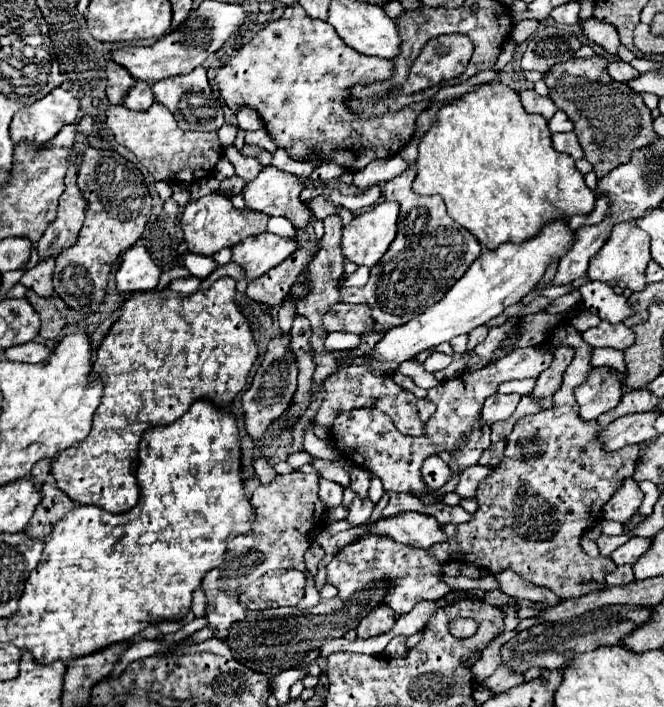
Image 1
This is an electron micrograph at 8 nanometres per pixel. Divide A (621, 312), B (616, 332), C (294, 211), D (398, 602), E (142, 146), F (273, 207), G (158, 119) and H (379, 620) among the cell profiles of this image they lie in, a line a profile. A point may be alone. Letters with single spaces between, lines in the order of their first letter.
A
B
C F
D
E G
H

